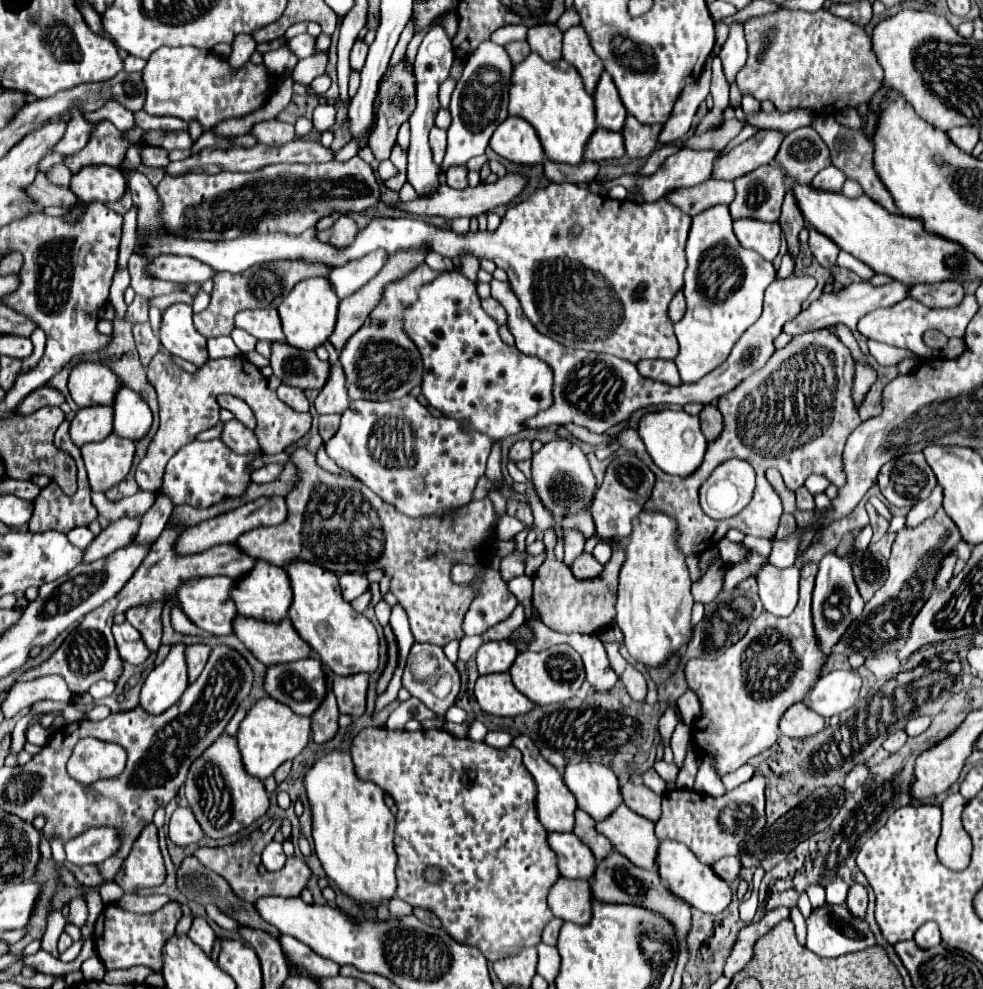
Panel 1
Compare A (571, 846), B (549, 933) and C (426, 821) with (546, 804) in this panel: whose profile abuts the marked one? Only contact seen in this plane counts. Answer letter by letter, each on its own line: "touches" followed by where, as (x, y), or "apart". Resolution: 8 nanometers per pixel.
A: touches (560, 831)
B: apart
C: touches (534, 784)

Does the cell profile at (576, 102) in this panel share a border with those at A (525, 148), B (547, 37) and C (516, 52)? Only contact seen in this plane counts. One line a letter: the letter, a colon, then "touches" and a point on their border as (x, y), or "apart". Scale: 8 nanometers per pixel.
A: touches (534, 130)
B: touches (544, 59)
C: touches (523, 58)

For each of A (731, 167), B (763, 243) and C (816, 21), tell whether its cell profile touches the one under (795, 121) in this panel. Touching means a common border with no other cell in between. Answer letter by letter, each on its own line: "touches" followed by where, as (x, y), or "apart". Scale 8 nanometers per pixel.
A: touches (773, 129)
B: apart
C: touches (794, 109)

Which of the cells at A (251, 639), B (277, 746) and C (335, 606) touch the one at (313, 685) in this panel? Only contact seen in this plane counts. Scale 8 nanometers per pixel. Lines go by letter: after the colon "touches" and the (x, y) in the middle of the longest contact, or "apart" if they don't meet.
A: touches (288, 662)
B: touches (286, 706)
C: touches (321, 662)

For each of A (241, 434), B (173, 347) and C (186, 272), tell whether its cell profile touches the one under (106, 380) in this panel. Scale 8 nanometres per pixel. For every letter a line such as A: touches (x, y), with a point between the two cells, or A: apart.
A: apart
B: apart
C: apart

